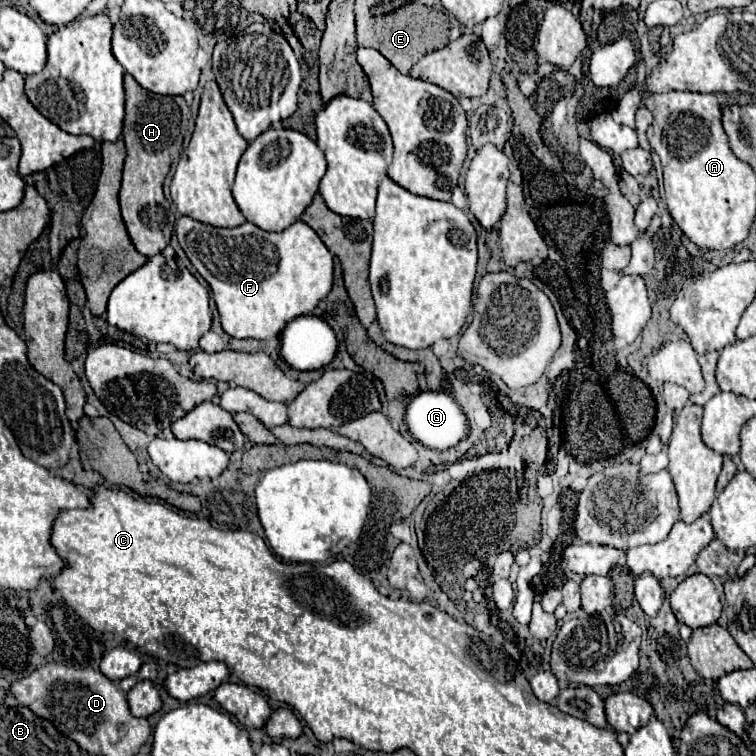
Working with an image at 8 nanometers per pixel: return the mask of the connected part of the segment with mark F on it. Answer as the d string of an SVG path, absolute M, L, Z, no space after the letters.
M181 216L177 236L195 270L211 286L221 326L231 338L267 340L281 334L293 318L311 314L333 286L333 254L321 242L317 232L303 220L297 220L283 232L265 232L251 222L245 222L237 228L215 228L189 216Z

